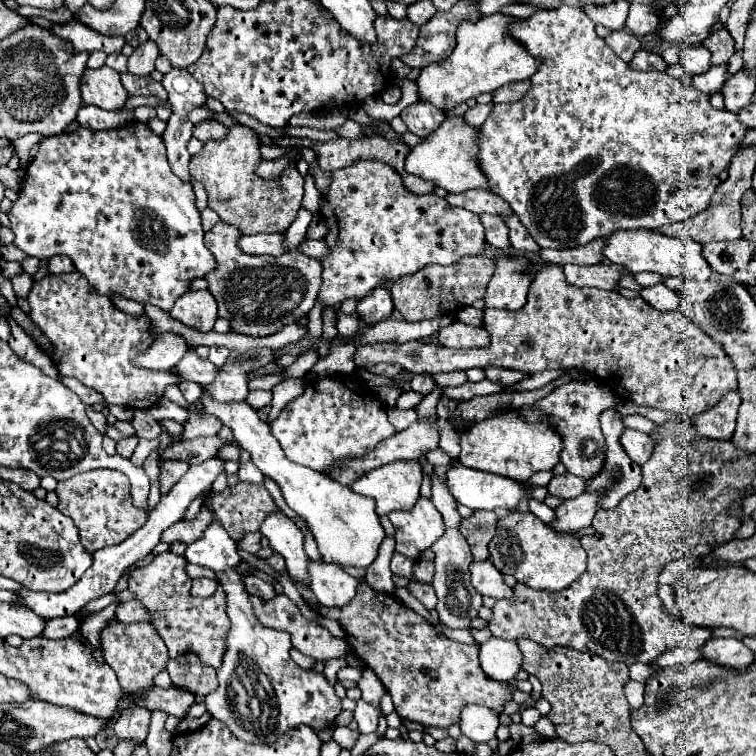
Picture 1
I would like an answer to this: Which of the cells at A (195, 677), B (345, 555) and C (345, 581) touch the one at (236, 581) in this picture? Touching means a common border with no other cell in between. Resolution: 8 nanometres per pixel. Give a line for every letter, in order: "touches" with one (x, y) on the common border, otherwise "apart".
A: touches (217, 683)
B: apart
C: apart

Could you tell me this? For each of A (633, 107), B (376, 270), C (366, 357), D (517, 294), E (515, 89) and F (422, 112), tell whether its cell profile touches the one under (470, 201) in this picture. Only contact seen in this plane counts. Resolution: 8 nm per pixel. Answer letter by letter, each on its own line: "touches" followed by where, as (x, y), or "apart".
A: touches (503, 198)
B: touches (461, 207)
C: apart
D: apart
E: apart
F: apart

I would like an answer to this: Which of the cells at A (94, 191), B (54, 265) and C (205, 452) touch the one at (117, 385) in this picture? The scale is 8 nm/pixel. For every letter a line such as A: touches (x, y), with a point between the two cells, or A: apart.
A: touches (90, 288)
B: touches (60, 274)
C: apart

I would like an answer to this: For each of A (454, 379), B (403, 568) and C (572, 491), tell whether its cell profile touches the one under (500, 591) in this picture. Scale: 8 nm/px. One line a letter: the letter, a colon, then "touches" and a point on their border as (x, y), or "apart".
A: apart
B: apart
C: apart

